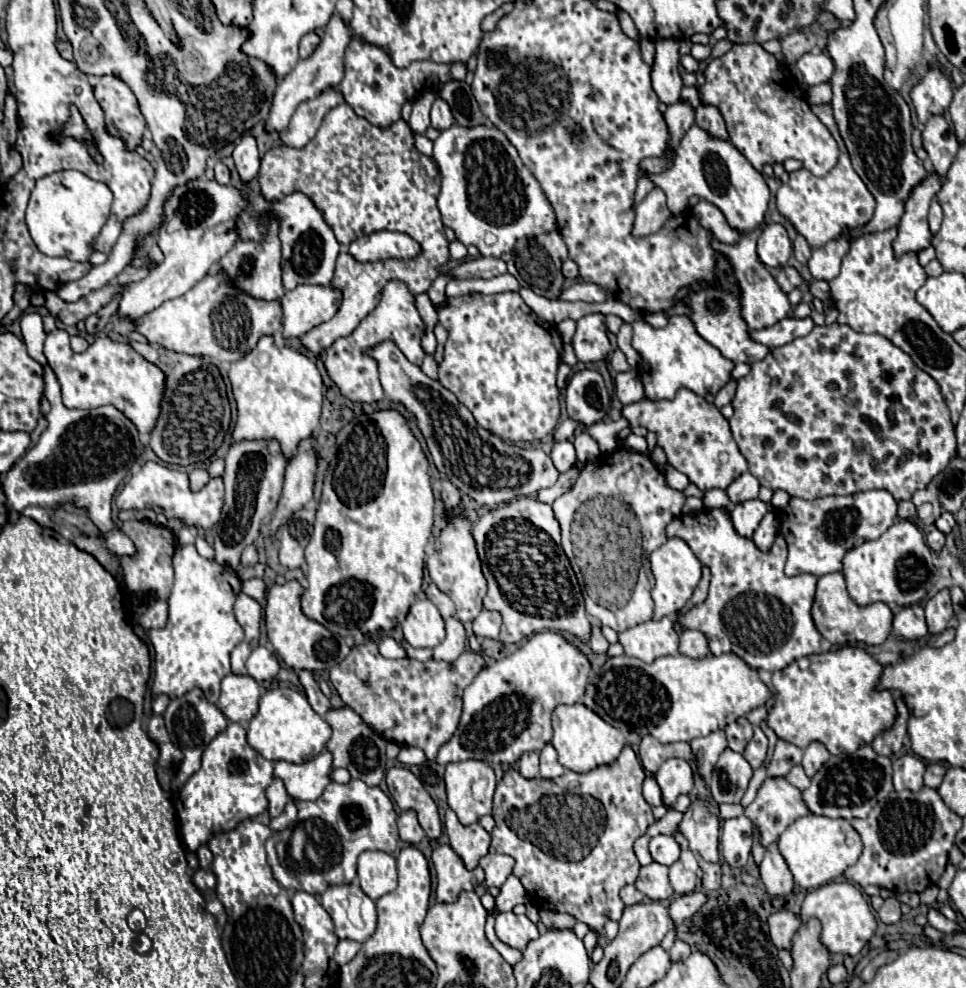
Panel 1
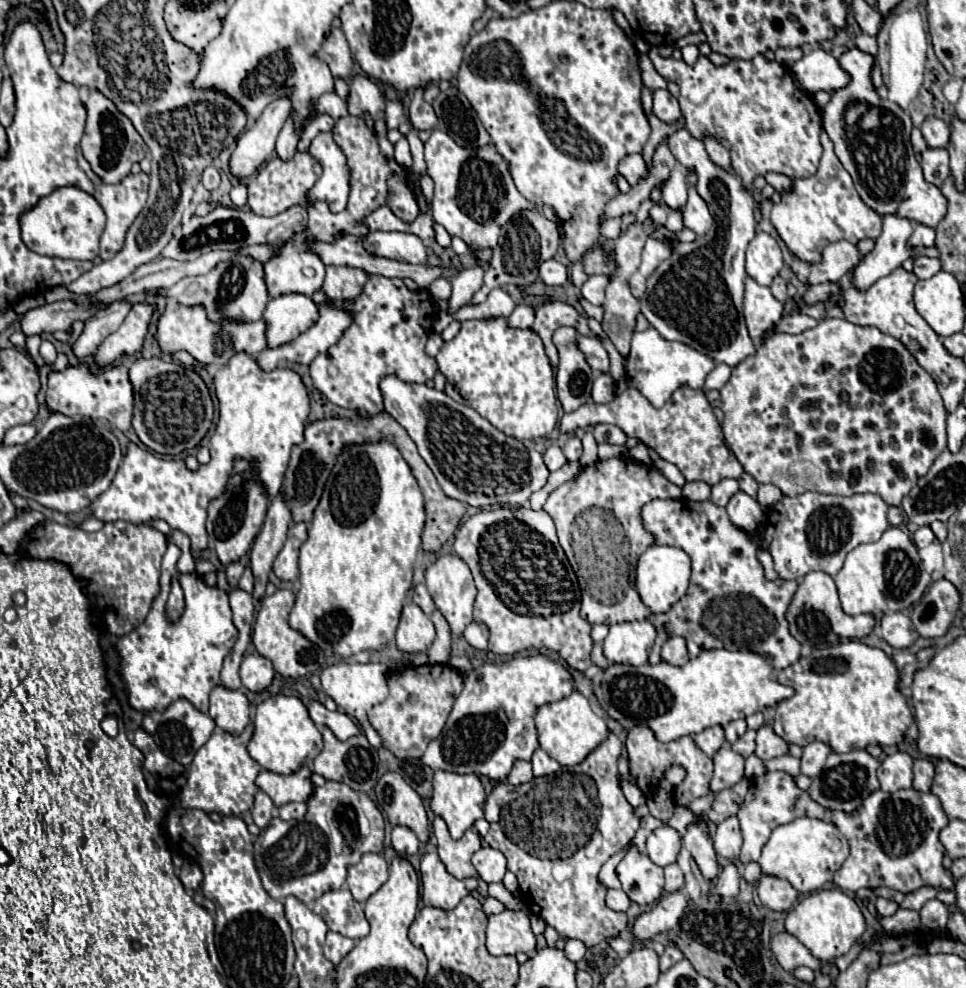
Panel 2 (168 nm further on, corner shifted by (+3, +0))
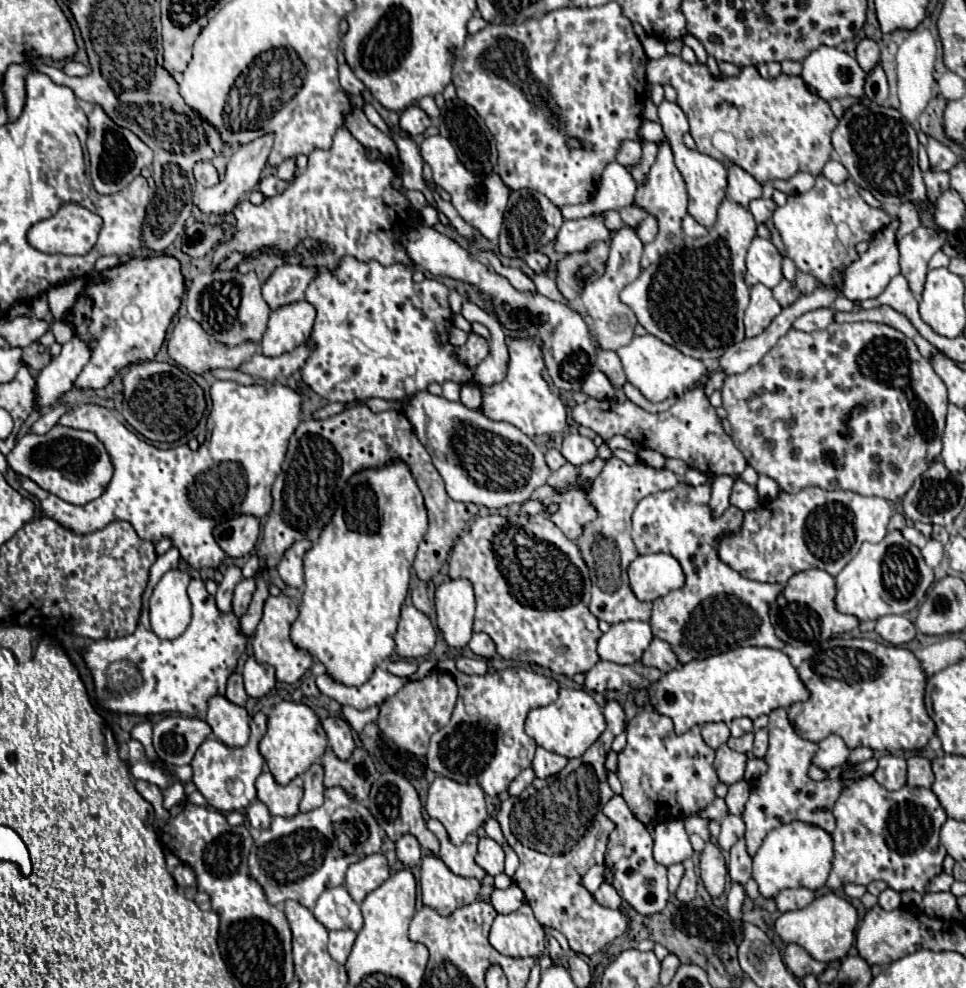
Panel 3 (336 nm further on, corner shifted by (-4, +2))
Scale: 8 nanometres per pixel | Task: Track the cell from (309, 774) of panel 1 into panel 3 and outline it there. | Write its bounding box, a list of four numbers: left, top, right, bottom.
[256,770,304,816]

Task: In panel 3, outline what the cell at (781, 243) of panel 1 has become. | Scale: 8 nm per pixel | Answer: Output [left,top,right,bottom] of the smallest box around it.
[746,236,782,288]

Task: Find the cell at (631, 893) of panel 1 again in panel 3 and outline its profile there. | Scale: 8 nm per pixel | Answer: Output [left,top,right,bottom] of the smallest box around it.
[594,884,622,908]

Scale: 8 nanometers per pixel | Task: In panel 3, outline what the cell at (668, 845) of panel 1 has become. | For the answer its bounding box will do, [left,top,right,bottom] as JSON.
[654,818,694,866]

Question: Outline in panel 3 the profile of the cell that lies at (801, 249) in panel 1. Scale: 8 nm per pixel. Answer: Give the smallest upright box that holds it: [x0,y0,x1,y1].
[796,272,816,294]

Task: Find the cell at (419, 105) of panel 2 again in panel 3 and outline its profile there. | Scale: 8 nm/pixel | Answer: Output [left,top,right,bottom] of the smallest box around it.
[400,106,432,136]

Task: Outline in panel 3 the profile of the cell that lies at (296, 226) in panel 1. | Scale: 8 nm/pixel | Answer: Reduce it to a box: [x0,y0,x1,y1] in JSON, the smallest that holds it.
[262,264,318,310]

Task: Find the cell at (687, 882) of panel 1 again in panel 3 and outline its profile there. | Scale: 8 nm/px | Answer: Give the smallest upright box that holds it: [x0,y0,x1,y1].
[668,864,684,894]

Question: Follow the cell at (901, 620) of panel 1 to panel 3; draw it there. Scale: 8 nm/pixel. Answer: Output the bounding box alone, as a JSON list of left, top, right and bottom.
[876,616,916,646]

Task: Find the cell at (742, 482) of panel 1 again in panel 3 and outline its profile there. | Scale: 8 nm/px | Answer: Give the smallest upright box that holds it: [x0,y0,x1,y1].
[710,476,736,516]

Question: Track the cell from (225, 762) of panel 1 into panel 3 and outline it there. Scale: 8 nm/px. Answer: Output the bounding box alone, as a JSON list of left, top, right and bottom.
[190,711,266,812]

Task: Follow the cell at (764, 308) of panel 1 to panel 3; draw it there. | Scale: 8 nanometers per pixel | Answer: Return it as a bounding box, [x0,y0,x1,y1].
[744,284,782,338]

